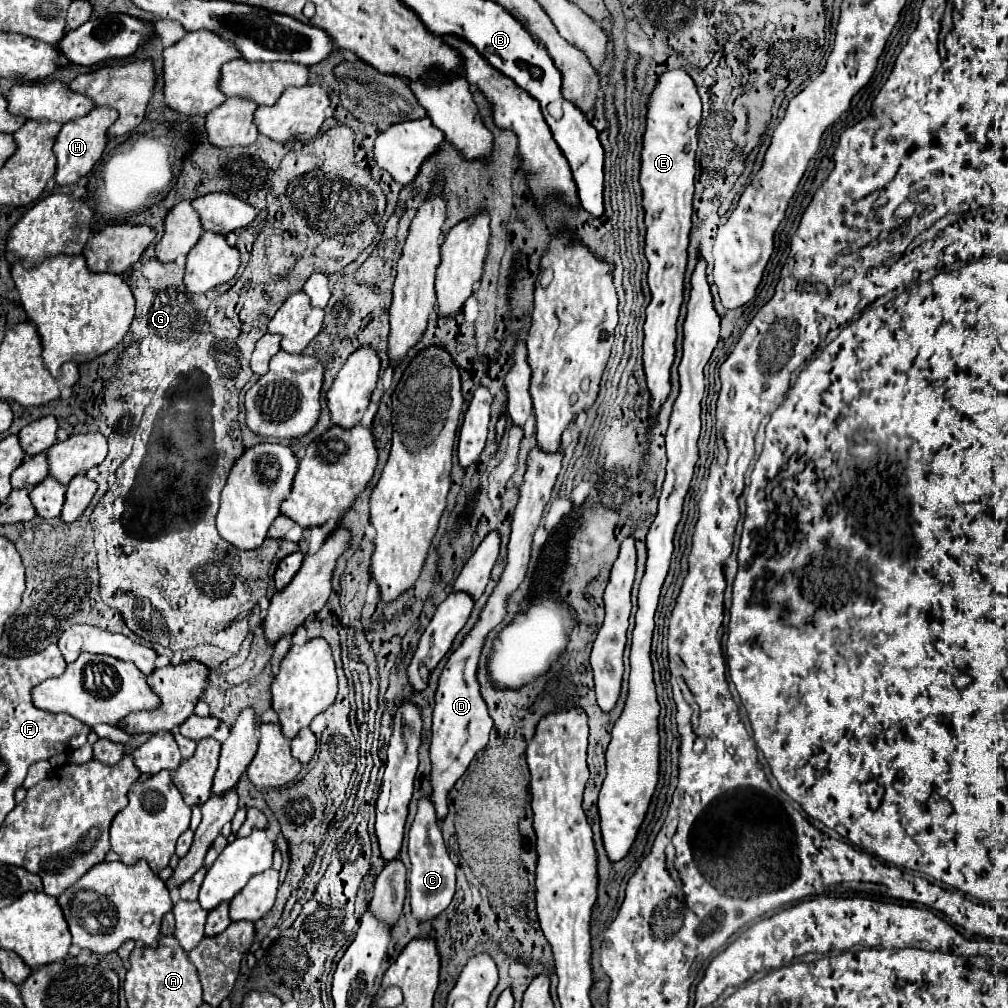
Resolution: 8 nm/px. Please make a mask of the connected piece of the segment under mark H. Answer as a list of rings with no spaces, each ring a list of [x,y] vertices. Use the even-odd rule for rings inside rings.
[[[92,109],[88,115],[62,125],[62,129],[56,137],[56,143],[54,143],[54,155],[58,159],[54,181],[58,185],[62,185],[62,187],[72,185],[80,177],[90,173],[94,163],[102,157],[102,151],[104,151],[104,145],[106,145],[106,129],[114,121],[116,121],[116,111],[112,111],[112,109]]]

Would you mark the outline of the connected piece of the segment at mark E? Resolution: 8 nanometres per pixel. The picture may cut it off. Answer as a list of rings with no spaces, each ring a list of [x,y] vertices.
[[[666,71],[658,77],[658,85],[652,91],[648,103],[648,127],[644,133],[644,149],[642,149],[642,205],[646,211],[646,257],[650,263],[648,269],[648,285],[652,291],[652,301],[646,307],[646,323],[644,323],[644,373],[648,381],[648,389],[652,393],[652,413],[658,413],[660,405],[666,401],[670,393],[670,367],[674,363],[676,353],[676,323],[680,317],[680,307],[684,301],[684,273],[688,265],[688,243],[692,229],[692,199],[694,199],[694,175],[696,161],[694,153],[698,149],[698,125],[702,121],[702,101],[692,77],[682,71]]]

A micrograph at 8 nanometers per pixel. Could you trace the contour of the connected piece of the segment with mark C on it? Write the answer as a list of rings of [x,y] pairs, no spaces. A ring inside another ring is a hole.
[[[424,795],[418,799],[418,813],[410,827],[408,837],[410,837],[408,855],[412,861],[412,871],[408,875],[412,913],[418,921],[426,921],[436,917],[450,905],[454,897],[454,881],[456,881],[456,865],[448,857],[442,831],[440,831],[440,821],[434,809],[434,803],[430,801],[430,795]]]

